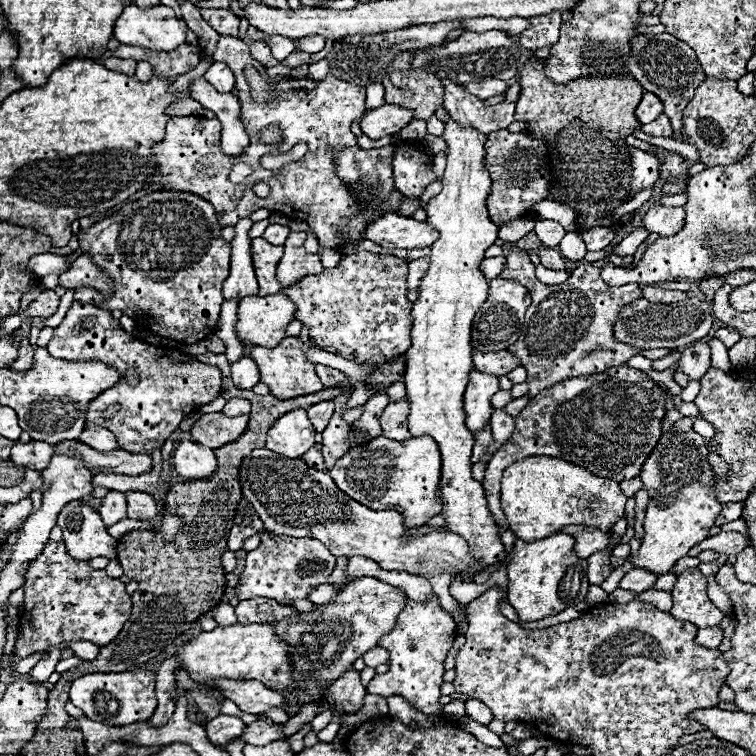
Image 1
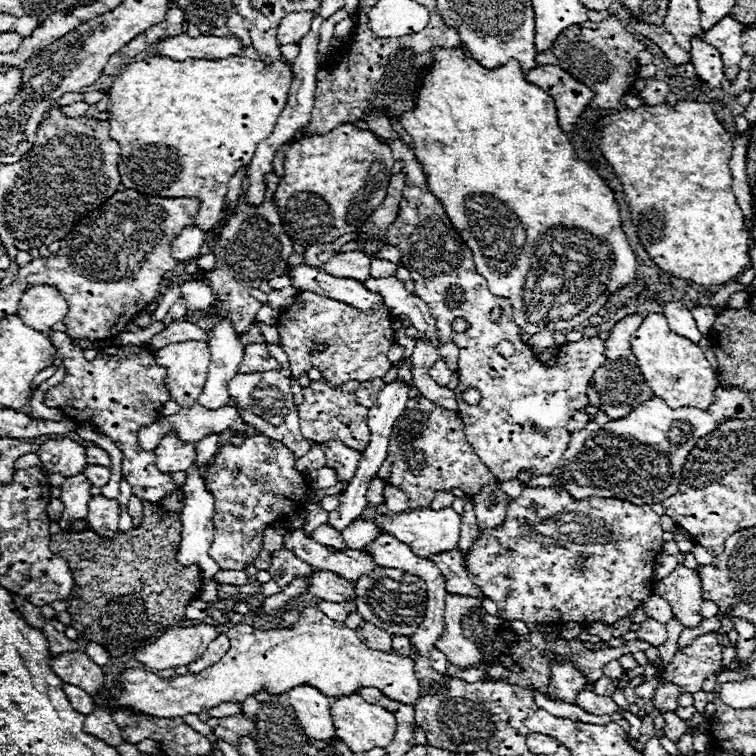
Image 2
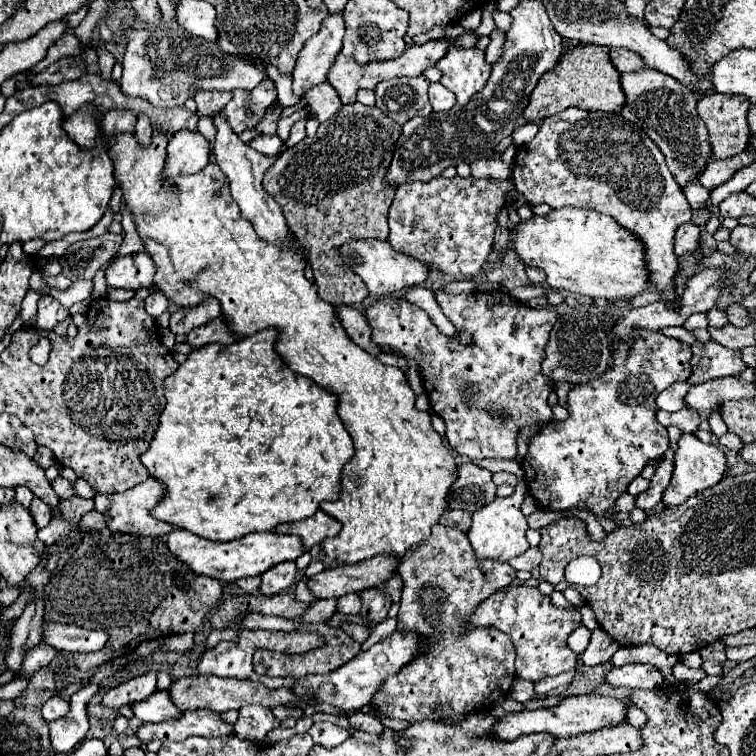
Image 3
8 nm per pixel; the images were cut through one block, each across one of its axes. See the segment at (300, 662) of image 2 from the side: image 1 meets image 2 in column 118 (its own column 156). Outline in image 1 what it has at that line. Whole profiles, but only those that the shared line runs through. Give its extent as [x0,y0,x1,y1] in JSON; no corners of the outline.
[70,670,156,726]

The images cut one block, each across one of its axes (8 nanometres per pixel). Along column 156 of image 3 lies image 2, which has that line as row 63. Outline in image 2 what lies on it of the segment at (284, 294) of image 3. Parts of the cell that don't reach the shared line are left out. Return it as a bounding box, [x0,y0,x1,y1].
[110,56,294,230]

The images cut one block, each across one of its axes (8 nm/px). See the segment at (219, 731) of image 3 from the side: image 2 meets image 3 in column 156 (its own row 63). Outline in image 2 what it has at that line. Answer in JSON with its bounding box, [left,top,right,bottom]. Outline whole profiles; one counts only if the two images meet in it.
[704,16,744,80]

